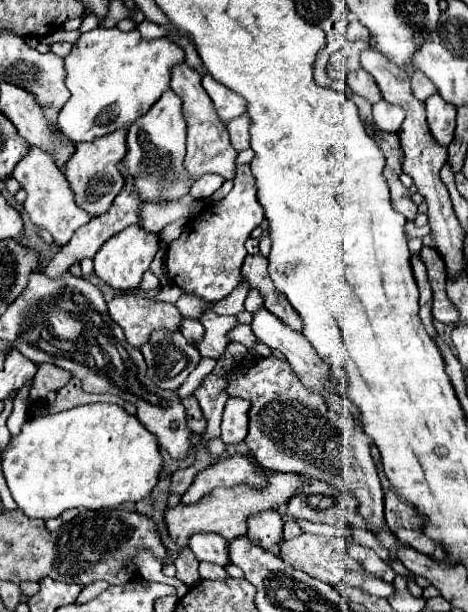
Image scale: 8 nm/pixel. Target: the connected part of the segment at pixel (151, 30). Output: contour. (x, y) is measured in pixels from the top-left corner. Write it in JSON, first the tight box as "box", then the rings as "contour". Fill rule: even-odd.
{"box":[138,19,166,39],"contour":[[[144,19],[140,25],[138,25],[138,31],[142,33],[142,37],[148,37],[148,39],[158,39],[158,37],[164,37],[166,35],[166,29],[162,29],[160,25]]]}

